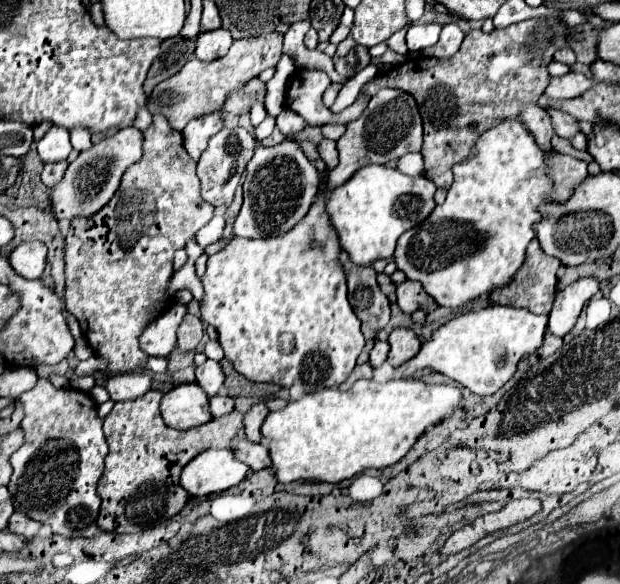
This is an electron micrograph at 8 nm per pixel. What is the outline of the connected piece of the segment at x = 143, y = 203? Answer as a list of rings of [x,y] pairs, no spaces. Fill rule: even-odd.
[[[153,114],[153,124],[143,130],[143,138],[143,158],[125,170],[121,186],[109,204],[91,218],[75,218],[65,240],[65,262],[69,268],[69,272],[65,270],[65,306],[79,320],[93,352],[109,360],[107,372],[111,374],[143,368],[147,354],[139,350],[139,336],[151,322],[149,310],[165,310],[175,302],[165,296],[173,272],[173,256],[213,218],[213,206],[201,198],[201,184],[195,174],[197,164],[187,154],[181,132],[173,130],[165,116]]]

